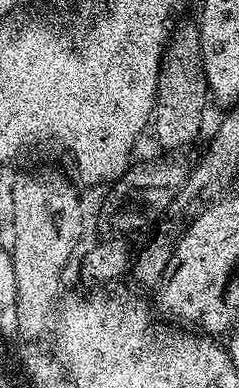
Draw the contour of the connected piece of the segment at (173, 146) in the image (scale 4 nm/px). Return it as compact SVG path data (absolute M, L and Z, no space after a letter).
M178 23L172 29L169 43L165 45L165 55L161 57L161 77L157 83L157 106L151 121L152 131L157 131L157 140L166 148L166 153L177 154L180 148L193 144L201 136L201 123L205 120L205 107L211 104L211 95L205 80L204 66L201 64L200 30L196 23Z

